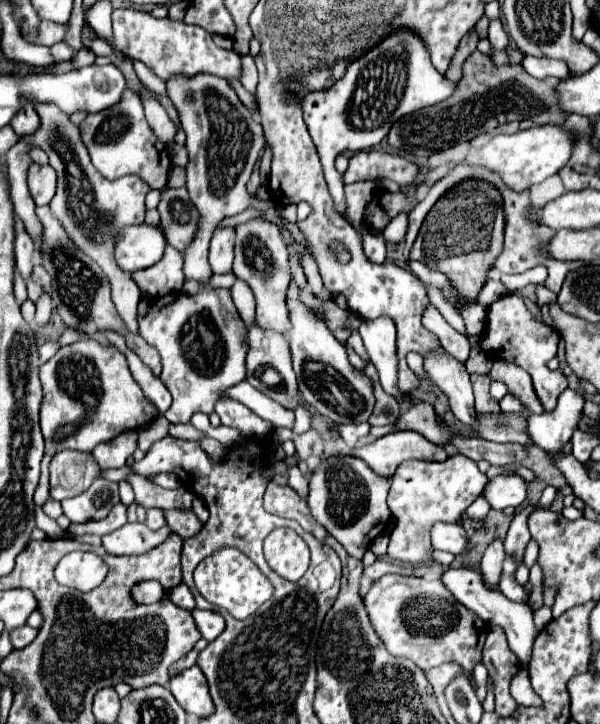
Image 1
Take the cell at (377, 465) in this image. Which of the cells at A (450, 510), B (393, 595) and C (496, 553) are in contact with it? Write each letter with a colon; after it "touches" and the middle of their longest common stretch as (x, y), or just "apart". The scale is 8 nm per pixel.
A: touches (418, 459)
B: apart
C: apart

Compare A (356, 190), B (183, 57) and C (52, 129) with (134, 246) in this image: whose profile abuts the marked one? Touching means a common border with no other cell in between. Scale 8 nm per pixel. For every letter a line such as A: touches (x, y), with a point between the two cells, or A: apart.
A: apart
B: apart
C: touches (114, 247)

